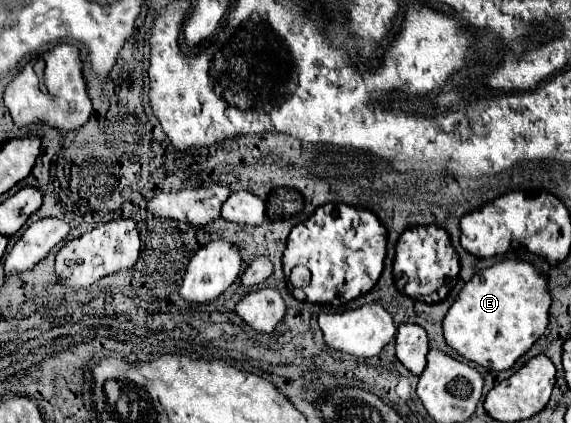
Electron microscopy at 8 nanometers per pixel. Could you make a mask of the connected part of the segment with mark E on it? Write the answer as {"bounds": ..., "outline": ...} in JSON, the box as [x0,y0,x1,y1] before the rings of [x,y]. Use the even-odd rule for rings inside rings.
{"bounds":[443,259,551,371],"outline":[[[503,259],[473,275],[443,321],[445,341],[465,359],[491,371],[505,371],[525,355],[549,325],[551,295],[547,279],[525,259]]]}

